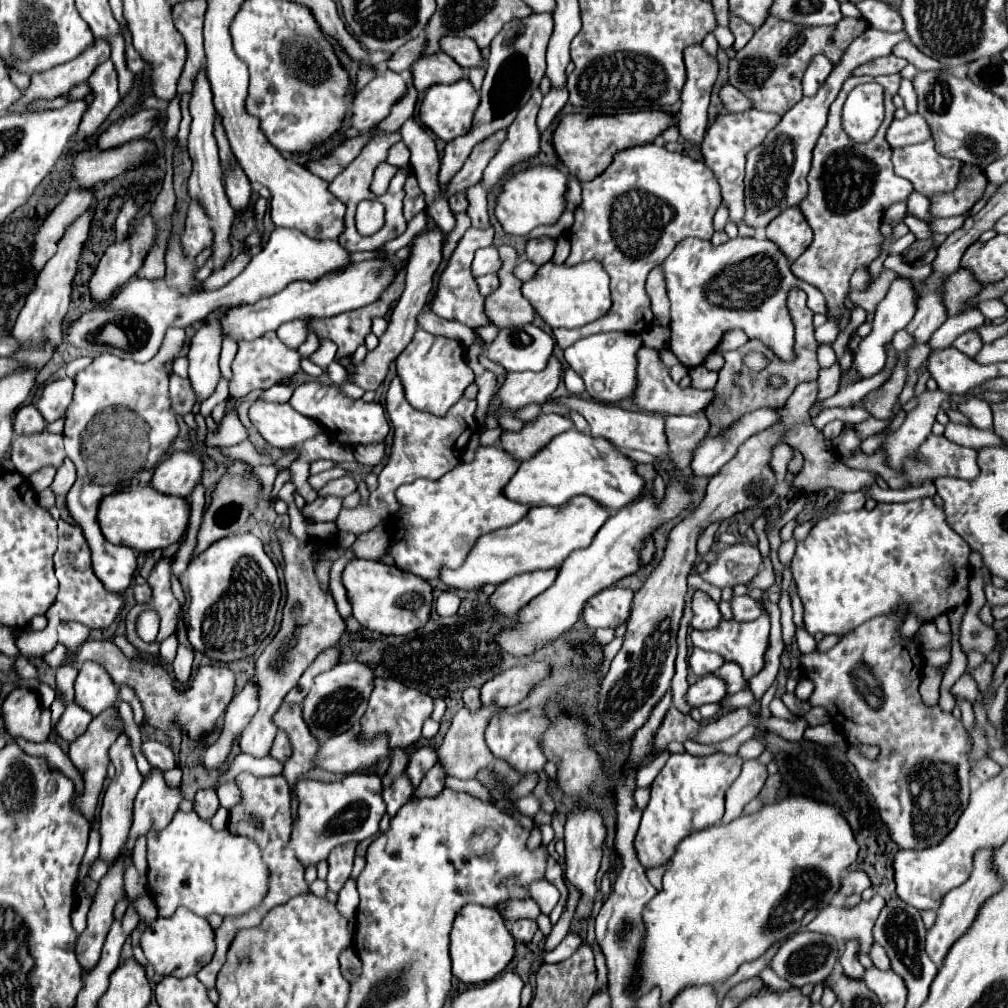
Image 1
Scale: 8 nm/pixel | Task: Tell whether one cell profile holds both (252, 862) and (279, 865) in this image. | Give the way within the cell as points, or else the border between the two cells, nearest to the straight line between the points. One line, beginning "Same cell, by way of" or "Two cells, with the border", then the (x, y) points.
Two cells, with the border (261, 903), (269, 891), (270, 880), (270, 870), (263, 860), (261, 847), (257, 844), (256, 840), (248, 836), (236, 835), (229, 831)

